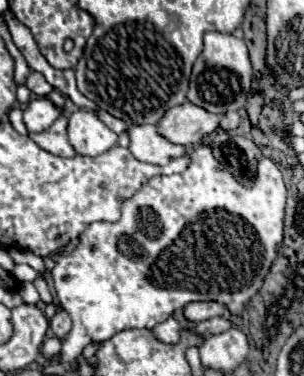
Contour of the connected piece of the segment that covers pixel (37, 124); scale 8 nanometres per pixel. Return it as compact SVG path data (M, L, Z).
M39 98L25 106L23 110L23 122L29 132L43 132L47 130L57 118L61 116L61 110L53 106L51 100Z

